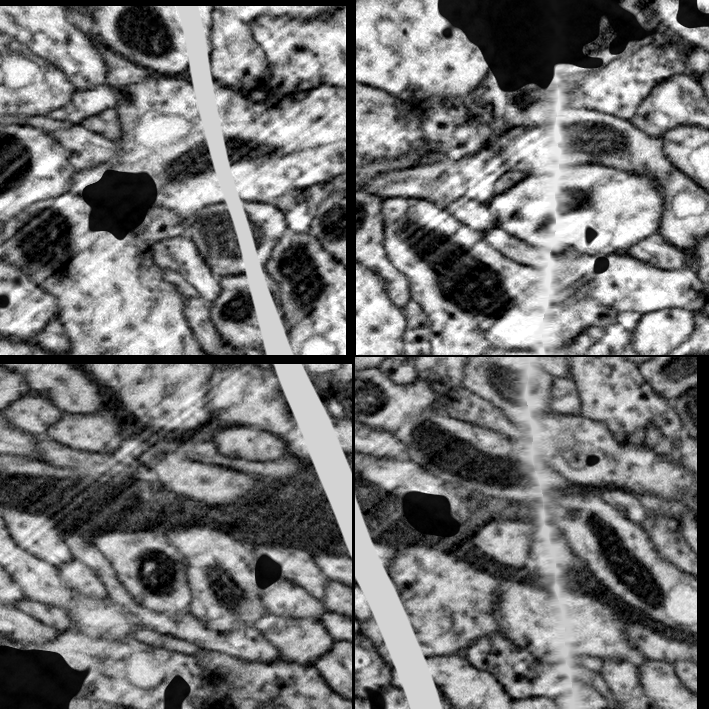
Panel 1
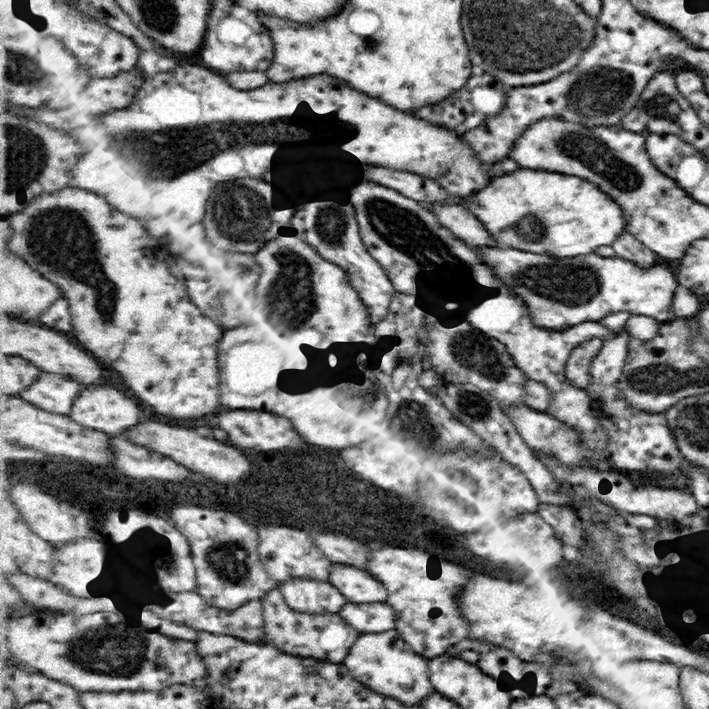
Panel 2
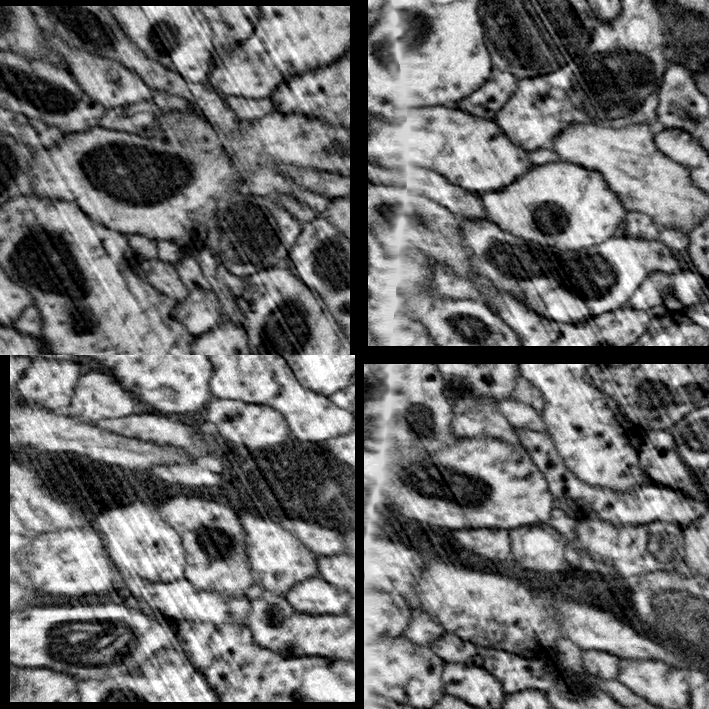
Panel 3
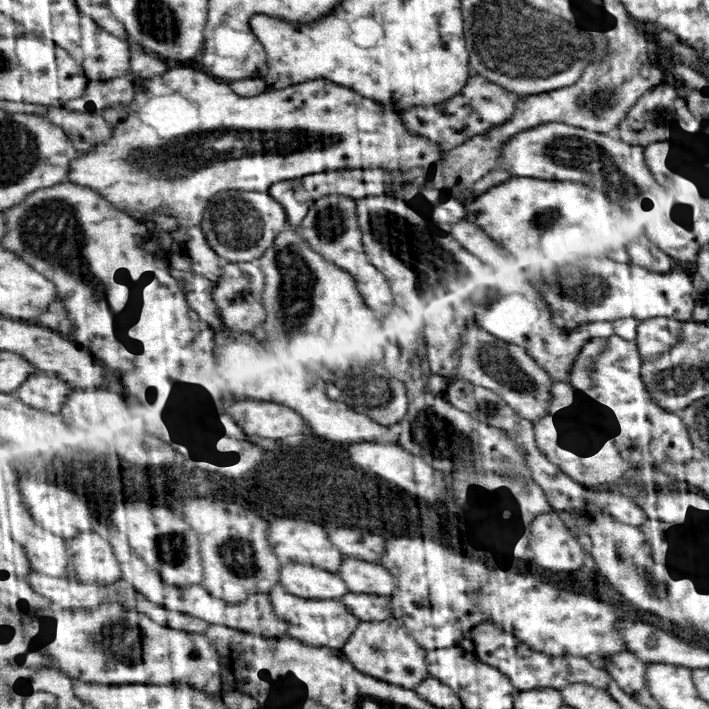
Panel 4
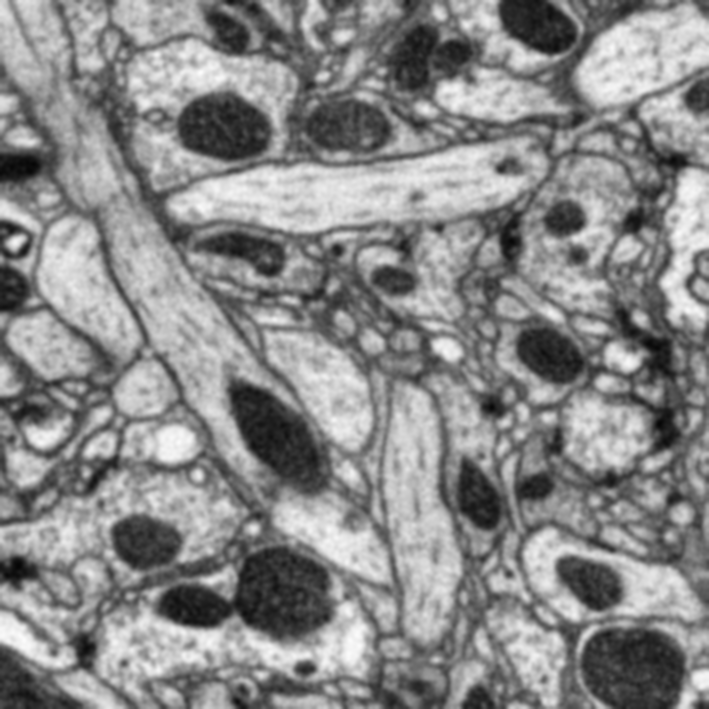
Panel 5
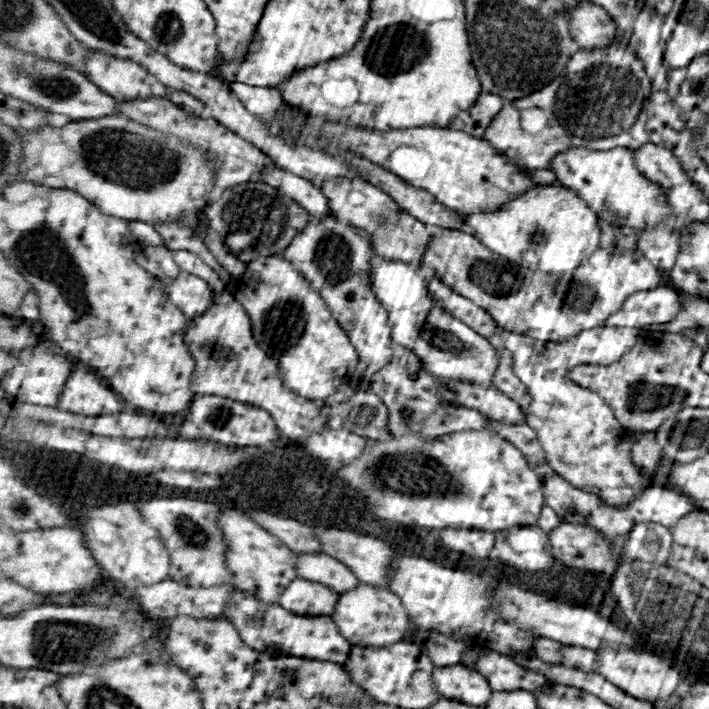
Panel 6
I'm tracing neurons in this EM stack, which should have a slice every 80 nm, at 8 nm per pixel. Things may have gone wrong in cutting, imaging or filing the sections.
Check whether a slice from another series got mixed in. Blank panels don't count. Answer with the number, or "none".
5

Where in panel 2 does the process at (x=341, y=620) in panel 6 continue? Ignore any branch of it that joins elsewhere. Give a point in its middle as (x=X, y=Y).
(x=377, y=618)

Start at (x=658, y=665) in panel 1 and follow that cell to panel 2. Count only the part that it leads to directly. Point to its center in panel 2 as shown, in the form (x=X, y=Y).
(x=655, y=685)

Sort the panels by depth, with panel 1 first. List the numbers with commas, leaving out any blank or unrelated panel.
1, 4, 2, 3, 6

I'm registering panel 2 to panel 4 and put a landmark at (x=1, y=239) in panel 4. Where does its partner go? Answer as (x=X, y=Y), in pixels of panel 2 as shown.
(x=14, y=243)

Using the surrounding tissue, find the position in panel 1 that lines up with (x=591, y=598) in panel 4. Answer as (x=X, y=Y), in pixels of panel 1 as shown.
(x=578, y=594)

